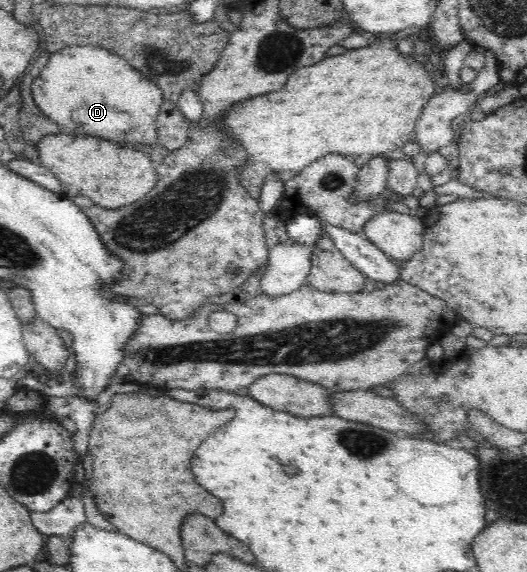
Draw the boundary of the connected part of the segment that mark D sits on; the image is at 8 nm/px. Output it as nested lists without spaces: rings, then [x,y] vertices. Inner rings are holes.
[[[74,45],[49,54],[50,62],[34,77],[31,93],[38,108],[58,124],[61,133],[159,146],[156,128],[122,128],[154,126],[163,103],[163,92],[156,84],[106,48]]]

